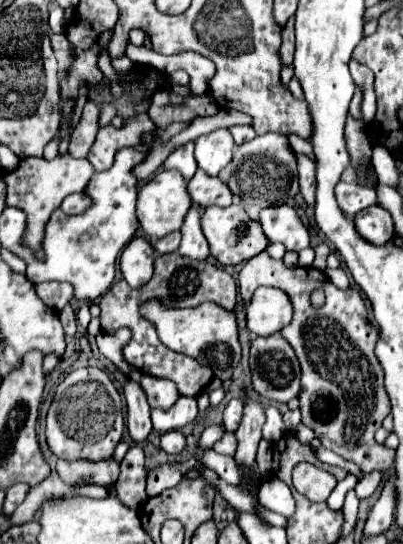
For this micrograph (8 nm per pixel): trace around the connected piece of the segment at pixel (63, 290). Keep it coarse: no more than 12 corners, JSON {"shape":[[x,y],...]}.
{"shape":[[40,283],[38,297],[60,311],[72,301],[72,285]]}

